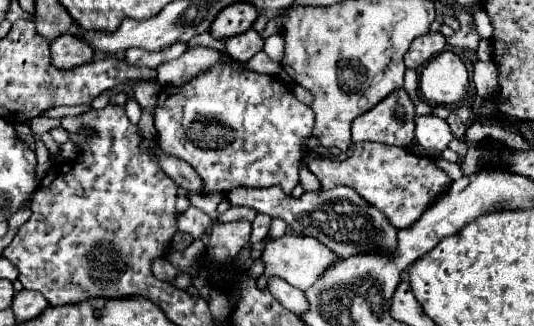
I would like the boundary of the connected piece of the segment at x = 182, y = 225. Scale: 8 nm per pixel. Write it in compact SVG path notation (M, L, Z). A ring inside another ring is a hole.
M189 206L183 214L177 214L177 230L187 232L193 238L201 238L211 222L213 220L205 212L197 210L195 206Z

